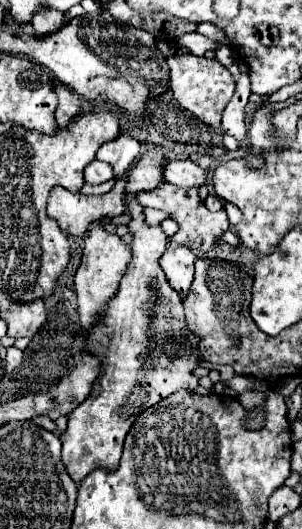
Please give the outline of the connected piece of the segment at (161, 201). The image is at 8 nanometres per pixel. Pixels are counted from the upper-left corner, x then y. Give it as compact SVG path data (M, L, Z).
M162 184L154 190L148 190L148 192L138 192L134 196L144 208L158 208L158 210L164 210L170 214L172 220L178 222L180 226L180 232L176 232L172 236L172 244L184 244L184 246L190 246L190 248L196 248L196 250L202 250L202 252L208 252L220 238L222 232L228 230L230 222L228 222L228 214L226 210L220 210L220 212L210 212L200 194L198 194L198 188L180 188L180 186L172 186L172 184Z

